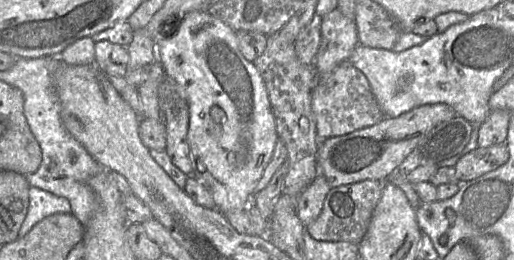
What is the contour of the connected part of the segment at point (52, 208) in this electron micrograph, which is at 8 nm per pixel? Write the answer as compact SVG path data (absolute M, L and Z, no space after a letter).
M30 186L29 207L19 229L18 238L24 237L38 222L57 213L72 213L71 204L65 197Z

